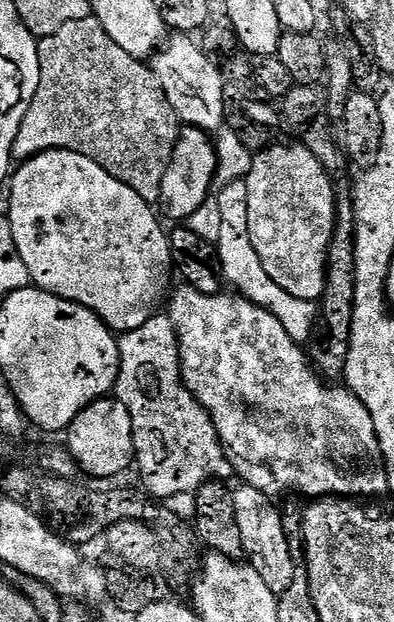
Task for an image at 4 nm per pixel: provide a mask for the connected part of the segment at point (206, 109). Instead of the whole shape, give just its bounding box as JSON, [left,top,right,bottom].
[152,34,224,134]

